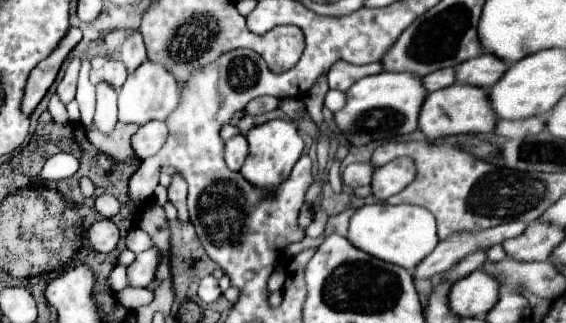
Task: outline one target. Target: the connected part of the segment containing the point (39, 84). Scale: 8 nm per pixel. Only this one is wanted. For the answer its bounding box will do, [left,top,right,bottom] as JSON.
[23,27,81,115]

